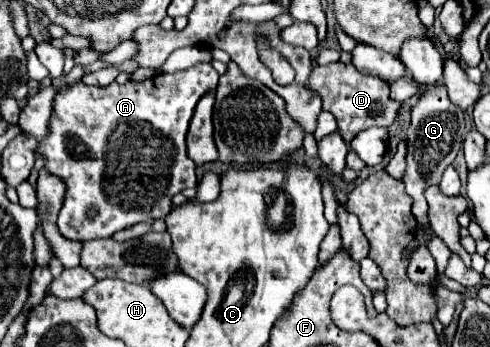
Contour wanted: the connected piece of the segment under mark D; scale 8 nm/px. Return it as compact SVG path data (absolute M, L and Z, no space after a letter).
M330 63L330 65L316 65L312 69L312 75L308 79L308 85L322 97L324 109L330 111L336 117L338 133L344 137L344 141L352 141L354 135L368 127L390 127L396 119L398 109L402 107L400 101L390 99L390 87L384 79L362 75L356 71L352 63Z

